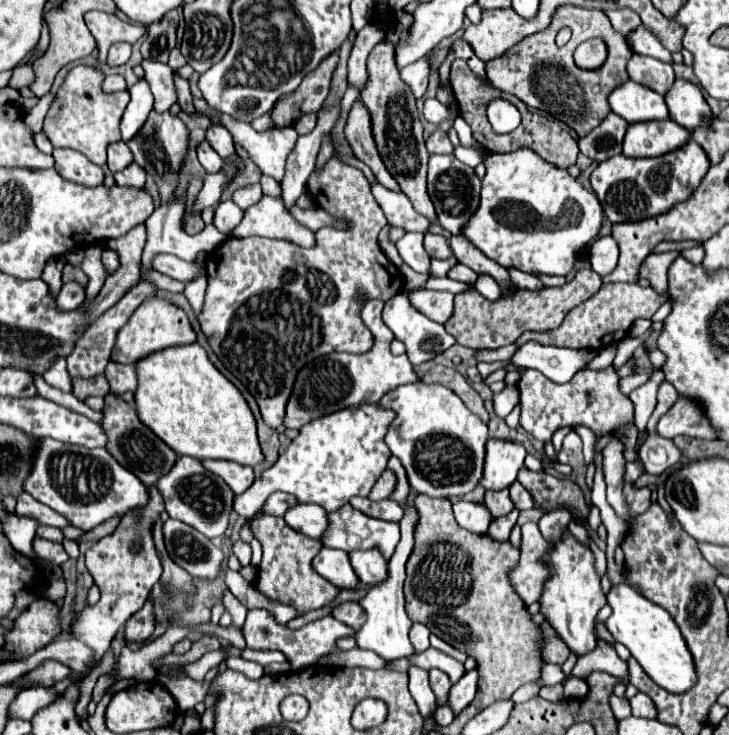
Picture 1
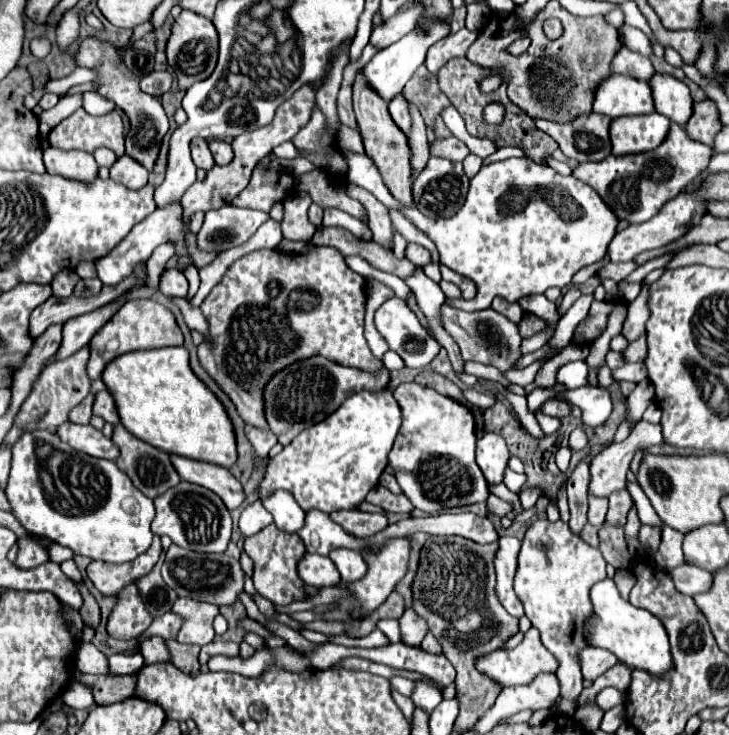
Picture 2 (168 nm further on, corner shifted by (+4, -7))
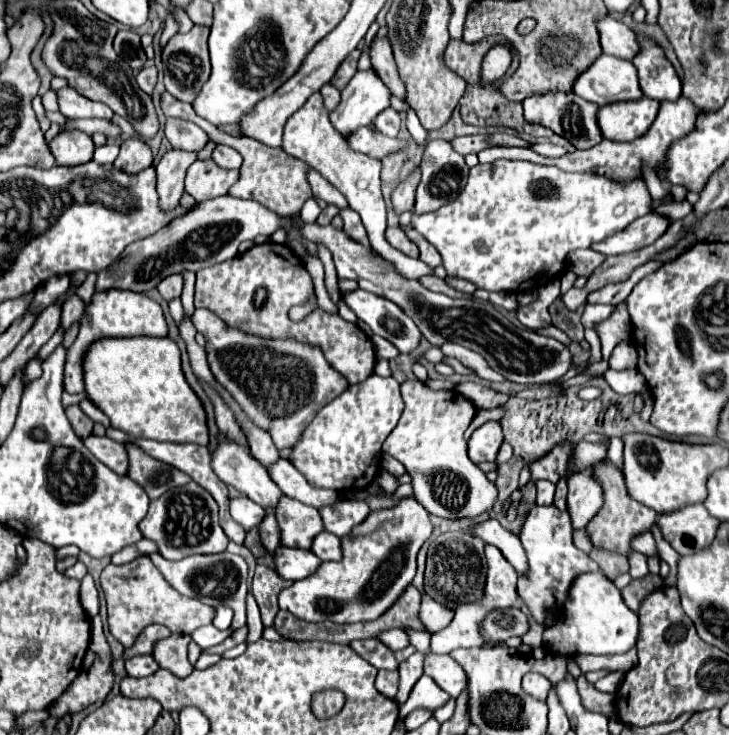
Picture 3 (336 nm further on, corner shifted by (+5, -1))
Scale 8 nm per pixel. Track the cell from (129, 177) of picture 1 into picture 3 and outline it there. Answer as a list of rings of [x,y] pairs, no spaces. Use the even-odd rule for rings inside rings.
[[[130,138],[120,144],[120,154],[114,160],[114,168],[126,174],[138,174],[148,166],[152,166],[152,152],[140,138]]]

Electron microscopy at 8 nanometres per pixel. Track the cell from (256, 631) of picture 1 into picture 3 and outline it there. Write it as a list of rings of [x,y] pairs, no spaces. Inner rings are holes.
[[[394,628],[394,630],[386,630],[384,634],[380,632],[380,634],[376,636],[376,640],[380,640],[382,644],[386,644],[392,652],[402,650],[402,648],[406,648],[406,646],[410,644],[406,632],[404,632],[404,630],[398,630],[398,628]]]

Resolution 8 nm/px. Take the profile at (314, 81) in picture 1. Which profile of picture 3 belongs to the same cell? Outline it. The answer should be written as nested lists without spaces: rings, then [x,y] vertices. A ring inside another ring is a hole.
[[[196,160],[186,174],[186,192],[202,202],[228,194],[230,186],[240,178],[240,170],[222,170],[212,160]]]

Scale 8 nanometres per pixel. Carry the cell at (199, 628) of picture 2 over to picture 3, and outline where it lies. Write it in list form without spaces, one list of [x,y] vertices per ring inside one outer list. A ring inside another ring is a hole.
[[[146,554],[122,566],[108,564],[100,576],[100,584],[108,604],[110,634],[126,648],[132,646],[142,628],[150,624],[162,624],[176,634],[192,634],[196,628],[212,624],[212,618],[216,614],[212,606],[206,606],[194,598],[186,598],[178,590],[174,590]]]

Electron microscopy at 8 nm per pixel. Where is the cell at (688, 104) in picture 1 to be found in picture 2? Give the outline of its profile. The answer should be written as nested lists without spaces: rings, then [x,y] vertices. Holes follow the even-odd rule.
[[[659,72],[649,80],[649,86],[655,100],[655,112],[667,116],[679,126],[685,126],[693,112],[693,100],[689,96],[689,88],[675,76]]]

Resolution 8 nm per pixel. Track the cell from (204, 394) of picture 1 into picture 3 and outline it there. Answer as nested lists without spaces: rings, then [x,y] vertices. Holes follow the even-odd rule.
[[[106,338],[102,342],[94,342],[90,354],[86,356],[86,392],[88,398],[104,410],[110,418],[110,424],[134,438],[152,438],[158,442],[192,442],[200,446],[208,446],[208,422],[202,400],[188,386],[186,376],[182,372],[180,348],[170,338]]]

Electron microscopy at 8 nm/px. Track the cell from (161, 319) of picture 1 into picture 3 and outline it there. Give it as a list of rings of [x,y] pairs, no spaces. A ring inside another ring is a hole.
[[[108,290],[102,294],[94,294],[90,304],[84,310],[80,334],[74,344],[68,348],[66,370],[64,370],[64,390],[70,394],[78,394],[84,390],[84,356],[90,346],[102,338],[128,338],[128,336],[168,336],[168,322],[158,302],[148,298],[146,294],[128,292],[128,290]]]

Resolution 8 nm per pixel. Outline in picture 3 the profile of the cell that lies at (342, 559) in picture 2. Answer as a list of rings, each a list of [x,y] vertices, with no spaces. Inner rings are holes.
[[[330,532],[318,534],[318,538],[314,538],[312,550],[322,560],[332,560],[332,562],[340,562],[342,560],[342,542],[340,542],[338,536],[334,536]]]

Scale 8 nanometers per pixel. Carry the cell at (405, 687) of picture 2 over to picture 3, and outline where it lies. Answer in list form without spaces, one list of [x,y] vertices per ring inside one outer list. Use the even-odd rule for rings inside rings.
[[[422,676],[416,684],[414,690],[410,692],[408,700],[400,706],[400,718],[406,718],[412,710],[416,708],[430,708],[436,710],[440,708],[450,696],[444,690],[438,690],[438,686],[434,686],[434,682],[430,682],[430,678]]]

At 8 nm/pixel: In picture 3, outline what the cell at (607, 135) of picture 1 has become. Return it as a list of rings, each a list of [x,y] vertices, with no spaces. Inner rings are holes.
[[[540,94],[540,96],[530,96],[524,106],[524,118],[530,124],[540,124],[550,130],[554,130],[558,136],[564,136],[574,148],[586,150],[602,142],[600,126],[598,126],[598,110],[600,106],[594,106],[592,102],[586,102],[584,98],[578,98],[576,94]]]

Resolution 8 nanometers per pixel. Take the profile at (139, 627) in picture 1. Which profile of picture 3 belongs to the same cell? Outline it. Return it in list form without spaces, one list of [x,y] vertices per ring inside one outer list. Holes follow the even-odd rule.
[[[172,634],[170,638],[158,640],[154,644],[152,656],[160,664],[160,668],[166,668],[166,670],[174,672],[176,676],[184,678],[184,676],[188,676],[194,670],[194,666],[186,658],[186,646],[188,646],[188,642],[190,642],[190,636]]]

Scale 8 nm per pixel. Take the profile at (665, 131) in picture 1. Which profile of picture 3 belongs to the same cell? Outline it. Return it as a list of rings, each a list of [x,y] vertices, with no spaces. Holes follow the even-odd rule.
[[[642,98],[642,102],[620,102],[618,106],[602,106],[598,112],[598,124],[602,130],[602,136],[614,142],[632,142],[648,132],[652,122],[656,120],[660,110],[660,102],[650,102],[648,98]]]

